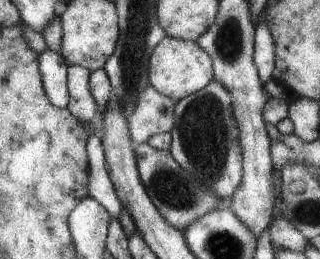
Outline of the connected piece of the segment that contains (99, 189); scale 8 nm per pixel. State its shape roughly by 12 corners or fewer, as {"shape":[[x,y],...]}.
{"shape":[[102,143],[85,144],[87,195],[119,219],[122,205],[105,167]]}

